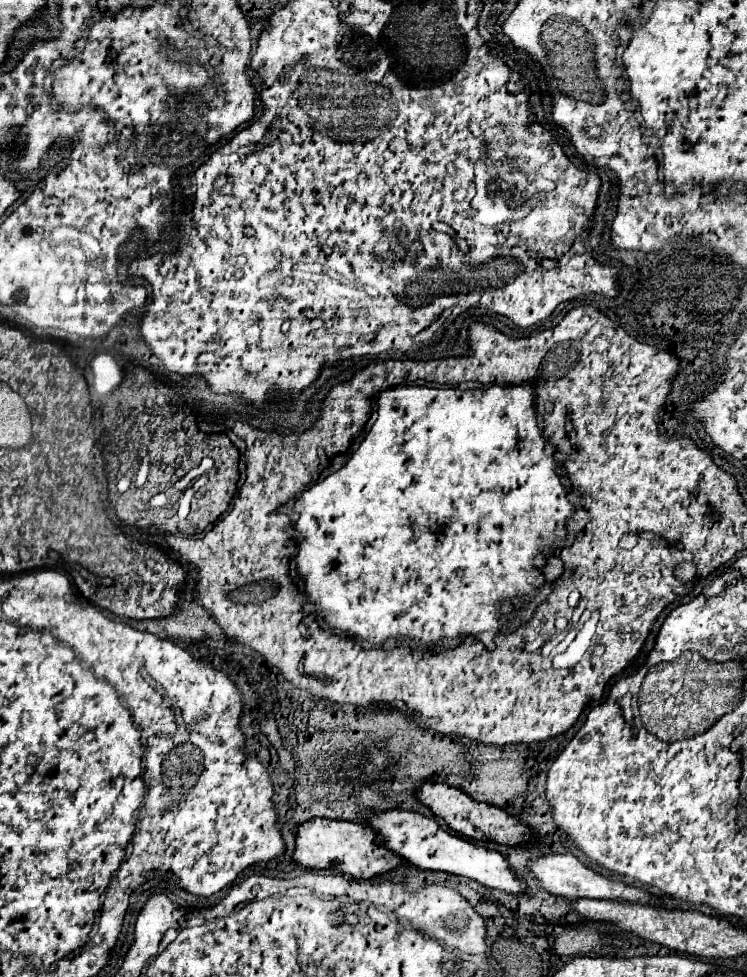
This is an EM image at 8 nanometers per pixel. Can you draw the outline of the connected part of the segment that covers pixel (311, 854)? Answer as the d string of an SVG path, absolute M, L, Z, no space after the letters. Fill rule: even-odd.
M312 818L296 826L296 848L294 848L294 862L304 868L336 868L344 874L354 878L368 880L372 876L384 874L396 866L400 866L402 858L386 848L380 848L372 840L372 832L368 826L348 820L328 820L328 818Z

